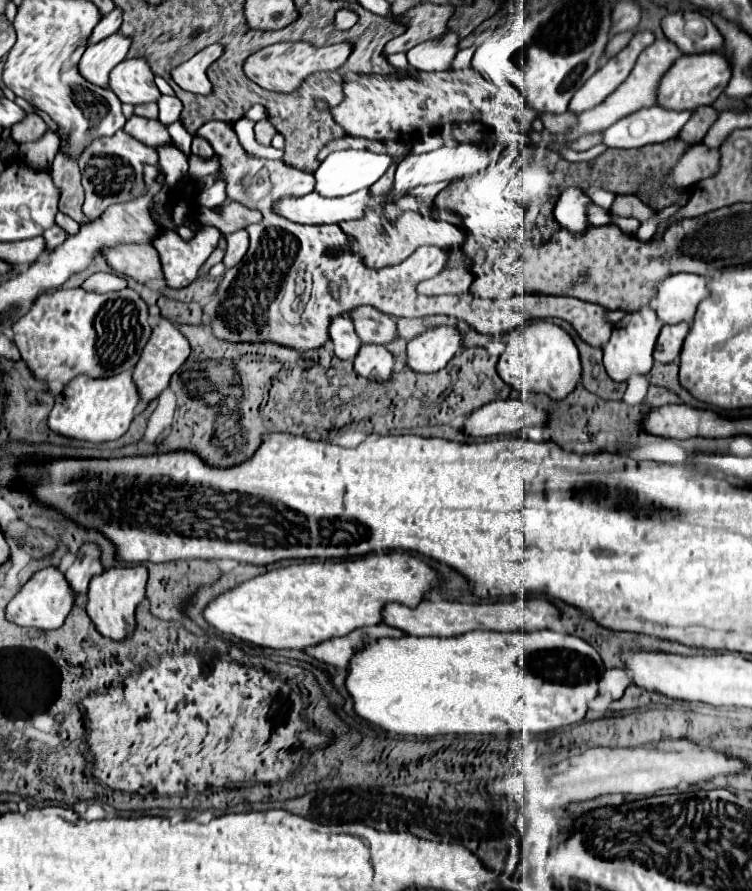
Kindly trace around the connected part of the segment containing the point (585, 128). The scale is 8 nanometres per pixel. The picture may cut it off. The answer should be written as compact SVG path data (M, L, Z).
M660 39L660 41L654 41L644 53L640 53L630 77L598 107L586 111L586 113L580 113L578 115L578 125L576 125L576 131L574 135L570 137L558 137L554 135L556 141L564 141L564 143L570 143L572 139L576 137L582 137L582 135L588 135L588 133L594 133L594 131L604 131L606 127L610 127L614 121L618 121L620 117L626 117L630 113L634 113L636 109L642 109L642 107L652 107L656 103L656 87L658 87L658 81L660 77L670 69L670 65L680 57L680 49L670 43L668 39Z

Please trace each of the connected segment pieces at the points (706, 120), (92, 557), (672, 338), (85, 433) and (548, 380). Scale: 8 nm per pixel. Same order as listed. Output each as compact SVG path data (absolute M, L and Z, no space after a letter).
M700 107L692 113L692 133L680 133L682 141L694 145L700 143L704 139L704 135L708 133L712 121L716 121L718 113L712 107Z
M82 543L76 555L76 561L70 565L70 569L64 575L70 587L82 595L88 591L90 579L102 571L104 571L104 565L100 561L100 547L94 543Z
M678 323L678 325L664 325L660 331L660 337L656 341L656 351L654 359L660 363L672 363L680 357L682 343L688 335L688 325Z
M132 371L120 373L108 379L90 379L90 377L76 377L70 381L62 393L56 397L56 405L48 417L50 431L88 443L108 443L122 437L140 405L140 395L132 381Z
M536 321L518 329L514 339L506 343L506 351L498 361L498 375L520 393L544 393L554 401L562 401L574 391L582 365L578 349L564 329L548 321Z

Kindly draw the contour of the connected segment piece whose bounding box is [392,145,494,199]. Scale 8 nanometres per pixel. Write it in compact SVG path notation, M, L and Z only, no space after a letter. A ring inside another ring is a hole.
M442 145L440 149L434 149L430 153L422 155L408 155L402 163L396 167L396 181L394 181L394 195L392 197L402 197L408 189L416 185L426 185L426 183L440 183L440 181L454 181L462 179L466 175L472 175L484 167L488 167L494 161L494 149L480 149L476 145Z

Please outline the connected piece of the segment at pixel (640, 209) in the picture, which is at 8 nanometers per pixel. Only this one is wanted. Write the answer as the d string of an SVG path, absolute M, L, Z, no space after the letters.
M616 197L610 213L616 217L634 217L640 223L656 217L656 213L648 205L644 205L638 197Z

